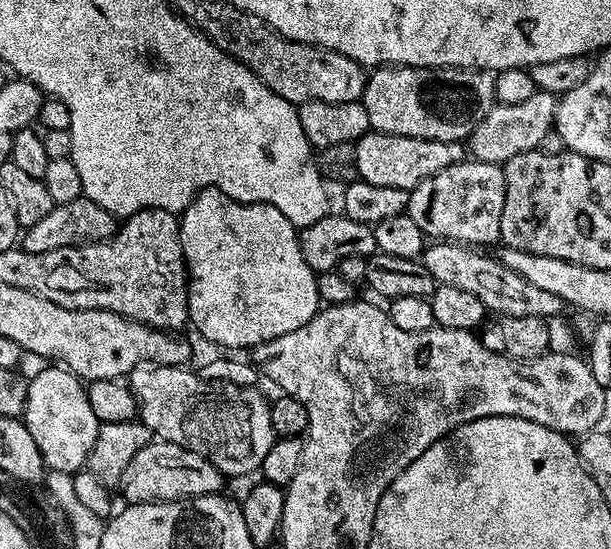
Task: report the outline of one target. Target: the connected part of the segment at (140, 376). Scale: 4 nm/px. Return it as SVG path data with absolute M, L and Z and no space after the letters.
M138 365L126 380L136 397L139 420L161 441L178 443L195 453L201 453L218 471L229 478L260 468L266 451L276 442L277 436L270 423L270 401L259 393L259 388L247 385L225 385L205 381L199 372L179 365Z

